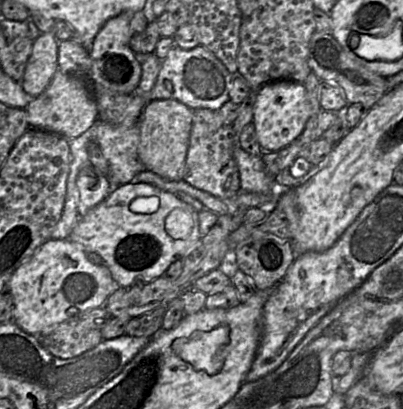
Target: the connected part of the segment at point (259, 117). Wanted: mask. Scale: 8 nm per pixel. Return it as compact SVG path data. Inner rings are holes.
M278 80L261 86L253 109L256 136L263 152L275 152L296 140L311 116L311 107L303 83Z

